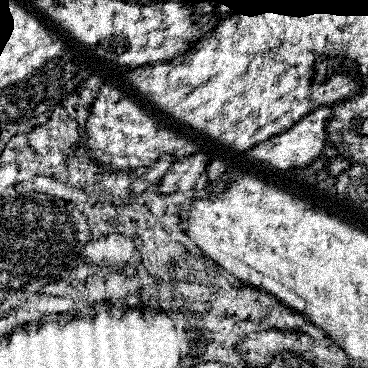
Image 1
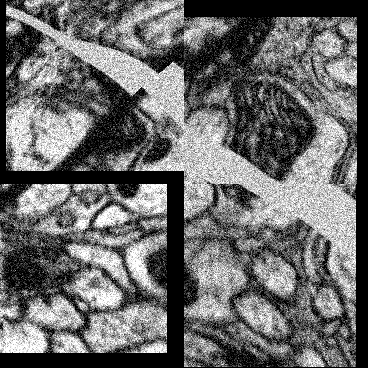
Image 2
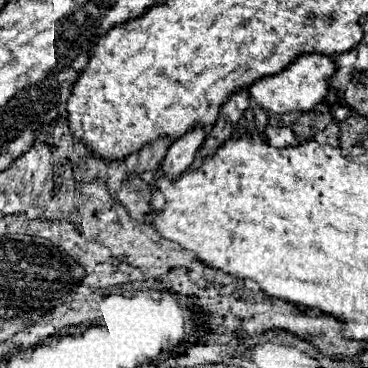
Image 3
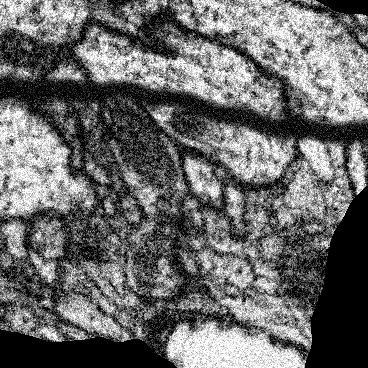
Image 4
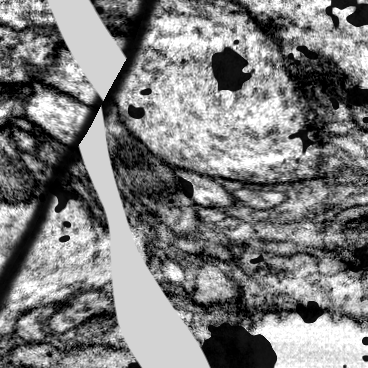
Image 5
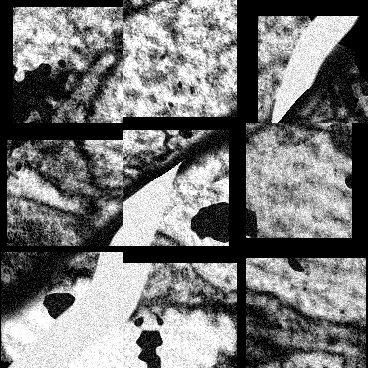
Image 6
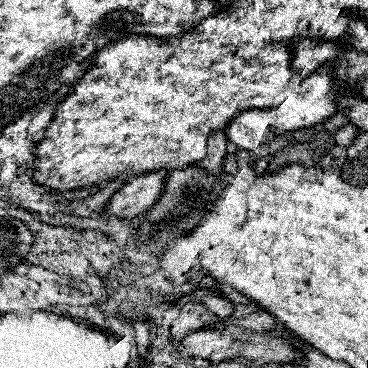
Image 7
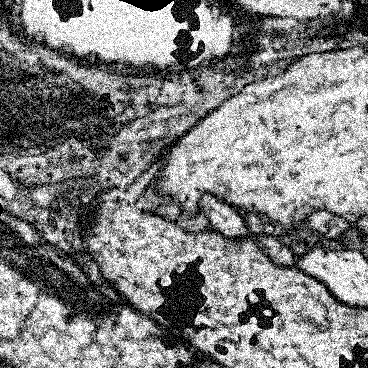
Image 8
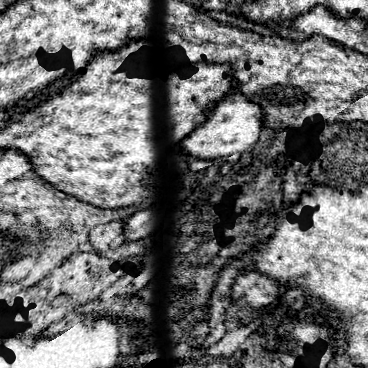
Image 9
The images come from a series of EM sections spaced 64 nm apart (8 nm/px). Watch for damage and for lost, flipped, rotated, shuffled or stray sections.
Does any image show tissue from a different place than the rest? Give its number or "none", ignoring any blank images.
2

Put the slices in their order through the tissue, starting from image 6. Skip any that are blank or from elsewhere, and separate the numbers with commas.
6, 8, 3, 1, 7, 5, 4, 9

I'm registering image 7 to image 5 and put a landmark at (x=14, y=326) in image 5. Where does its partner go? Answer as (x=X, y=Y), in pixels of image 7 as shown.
(x=275, y=319)

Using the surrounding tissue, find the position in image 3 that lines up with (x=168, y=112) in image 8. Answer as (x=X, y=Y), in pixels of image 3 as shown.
(x=138, y=255)

